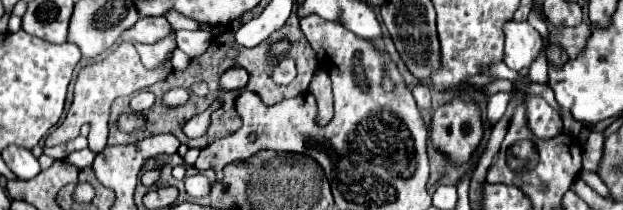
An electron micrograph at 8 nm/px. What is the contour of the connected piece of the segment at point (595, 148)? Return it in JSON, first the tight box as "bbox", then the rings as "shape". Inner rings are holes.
{"bbox":[582,132,604,172],"shape":[[[592,132],[586,146],[584,146],[584,152],[582,152],[582,158],[584,158],[584,168],[586,170],[592,170],[596,172],[598,168],[598,160],[602,158],[602,144],[604,144],[604,138],[600,132]]]}

